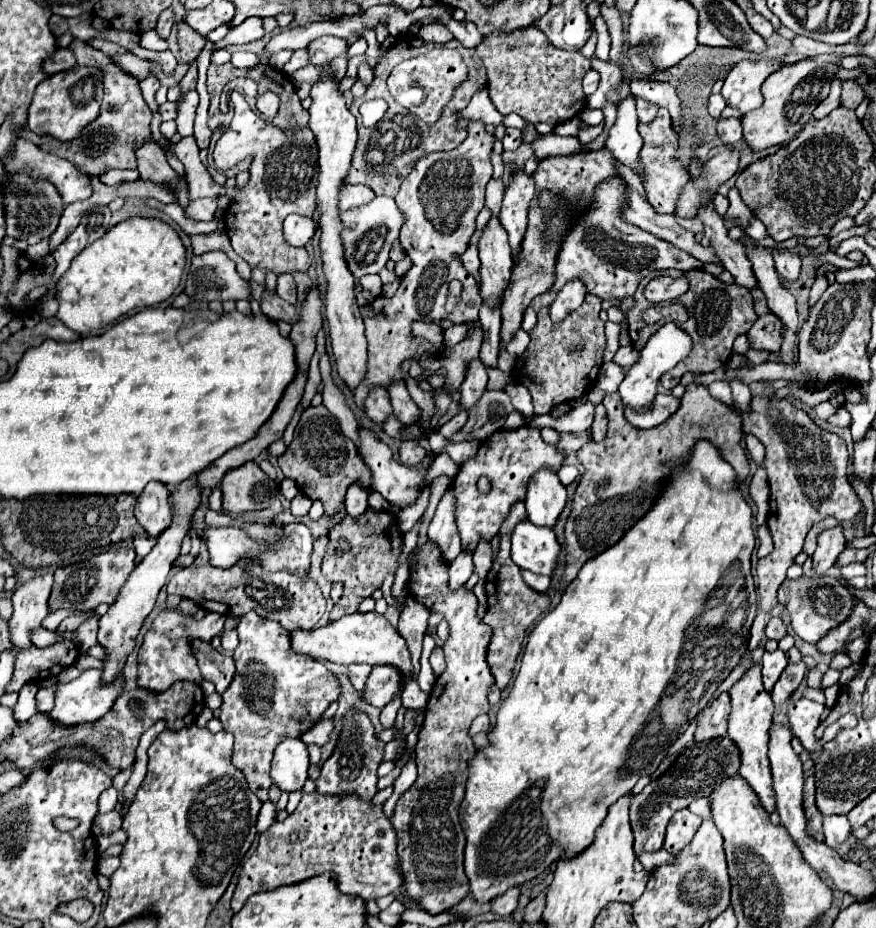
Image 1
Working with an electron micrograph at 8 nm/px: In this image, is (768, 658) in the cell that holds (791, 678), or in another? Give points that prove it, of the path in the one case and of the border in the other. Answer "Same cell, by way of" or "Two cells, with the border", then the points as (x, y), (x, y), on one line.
Two cells, with the border (772, 693), (772, 689), (775, 687), (777, 680), (779, 680), (781, 674), (783, 673), (783, 670), (786, 670), (790, 663)

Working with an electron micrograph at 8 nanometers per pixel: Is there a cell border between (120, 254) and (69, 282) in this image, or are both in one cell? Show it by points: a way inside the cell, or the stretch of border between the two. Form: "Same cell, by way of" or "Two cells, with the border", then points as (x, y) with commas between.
Same cell, by way of (94, 270)

